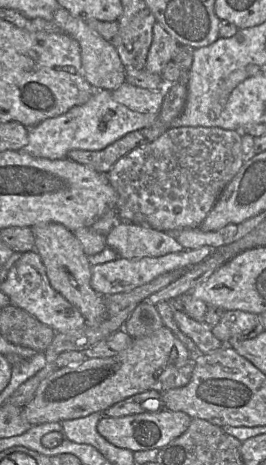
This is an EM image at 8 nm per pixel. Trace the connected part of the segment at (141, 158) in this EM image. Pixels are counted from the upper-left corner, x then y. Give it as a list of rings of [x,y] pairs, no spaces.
[[[173,126],[156,140],[131,150],[115,163],[106,175],[118,194],[118,221],[148,226],[164,232],[199,227],[245,161],[242,135],[240,130],[220,127]]]

